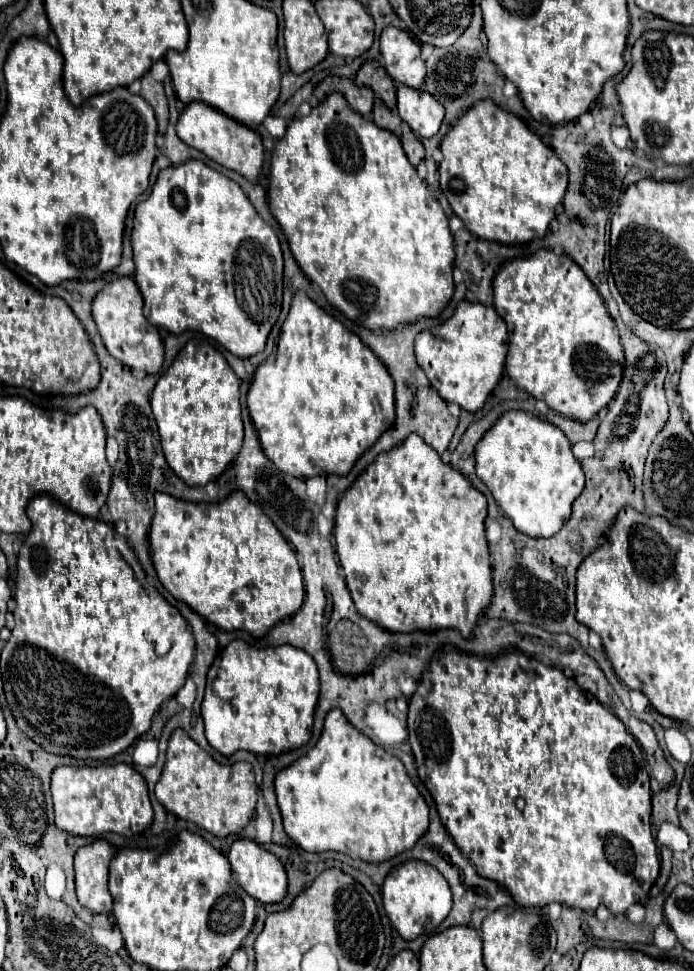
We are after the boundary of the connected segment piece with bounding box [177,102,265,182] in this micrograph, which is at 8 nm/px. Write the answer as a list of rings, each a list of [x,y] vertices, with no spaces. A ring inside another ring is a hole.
[[[193,102],[193,104],[187,104],[183,114],[179,116],[177,134],[187,146],[203,152],[213,162],[235,170],[249,182],[259,180],[263,162],[265,162],[265,148],[263,148],[261,136],[257,132],[253,132],[251,128],[245,128],[245,126],[233,122],[225,114],[219,114],[217,110],[201,104],[201,102]]]

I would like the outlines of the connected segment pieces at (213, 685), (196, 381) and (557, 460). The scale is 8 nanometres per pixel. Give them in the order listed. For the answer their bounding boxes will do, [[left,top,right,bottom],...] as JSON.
[[201,640,319,756],[151,342,243,486],[475,410,585,538]]

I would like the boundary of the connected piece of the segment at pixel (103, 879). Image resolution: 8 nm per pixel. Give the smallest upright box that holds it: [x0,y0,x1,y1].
[75,840,113,914]

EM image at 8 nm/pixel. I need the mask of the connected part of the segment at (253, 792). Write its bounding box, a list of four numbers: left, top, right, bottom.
[155,730,257,838]

